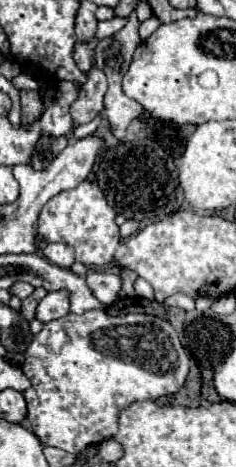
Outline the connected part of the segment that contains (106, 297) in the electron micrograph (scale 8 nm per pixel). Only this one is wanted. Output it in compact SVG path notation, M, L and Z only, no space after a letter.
M89 272L87 274L87 284L91 290L95 290L95 298L103 306L111 306L113 302L119 300L119 290L121 290L121 276L111 274L111 272Z

